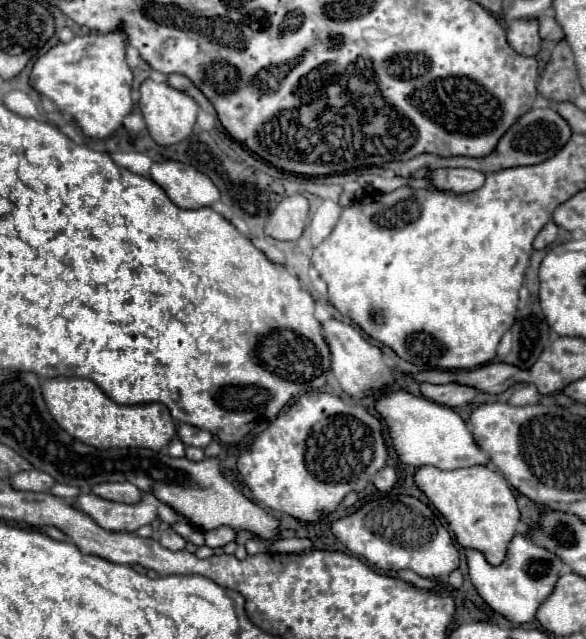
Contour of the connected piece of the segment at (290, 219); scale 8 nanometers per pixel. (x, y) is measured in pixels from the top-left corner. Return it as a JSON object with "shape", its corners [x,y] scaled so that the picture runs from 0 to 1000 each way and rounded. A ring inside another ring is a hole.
{"shape":[[[519,307],[485,310],[461,335],[451,363],[471,376],[509,376],[522,354],[526,313]]]}

